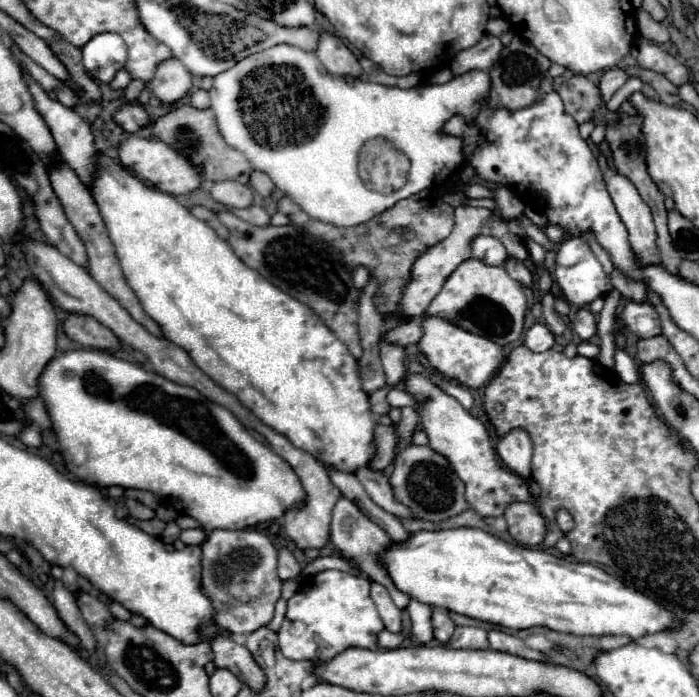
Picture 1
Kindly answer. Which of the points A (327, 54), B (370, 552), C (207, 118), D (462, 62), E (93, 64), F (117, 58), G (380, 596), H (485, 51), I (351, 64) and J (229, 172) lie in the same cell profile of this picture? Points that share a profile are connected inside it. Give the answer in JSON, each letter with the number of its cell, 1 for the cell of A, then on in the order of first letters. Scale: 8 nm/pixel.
{"A":1,"B":2,"C":3,"D":4,"E":5,"F":5,"G":6,"H":4,"I":1,"J":3}

